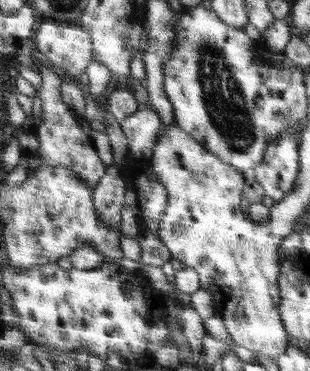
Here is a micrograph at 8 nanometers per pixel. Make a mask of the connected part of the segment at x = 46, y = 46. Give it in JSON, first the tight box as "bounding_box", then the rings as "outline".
{"bounding_box":[36,19,93,78],"outline":[[[42,19],[36,31],[37,51],[50,66],[61,67],[66,74],[76,78],[93,61],[92,37],[78,22]]]}

